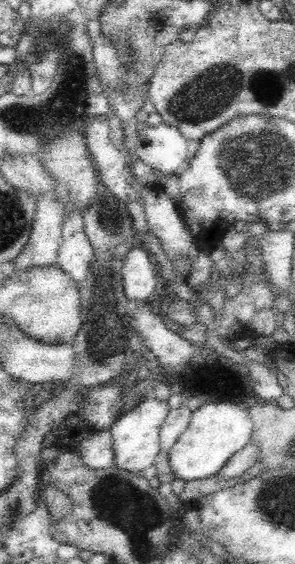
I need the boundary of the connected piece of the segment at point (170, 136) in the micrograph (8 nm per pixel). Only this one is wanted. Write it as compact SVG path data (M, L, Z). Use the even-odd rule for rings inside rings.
M161 122L138 131L137 158L162 176L177 174L188 163L188 141L179 128Z

